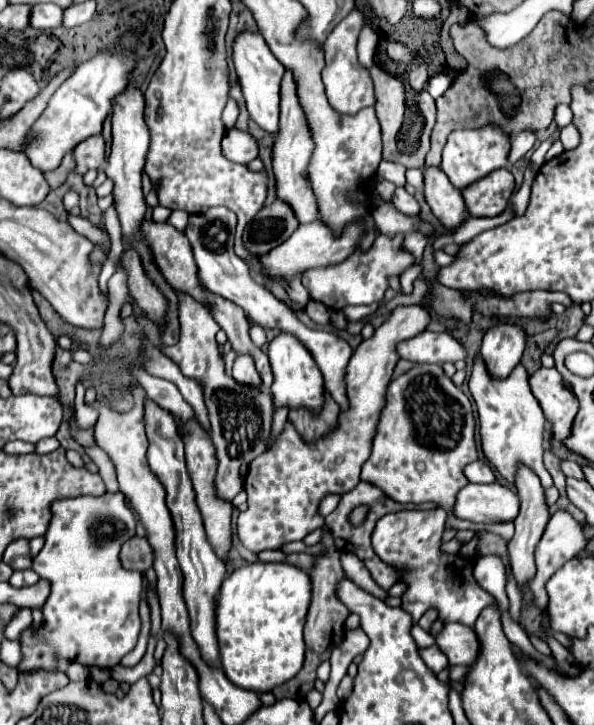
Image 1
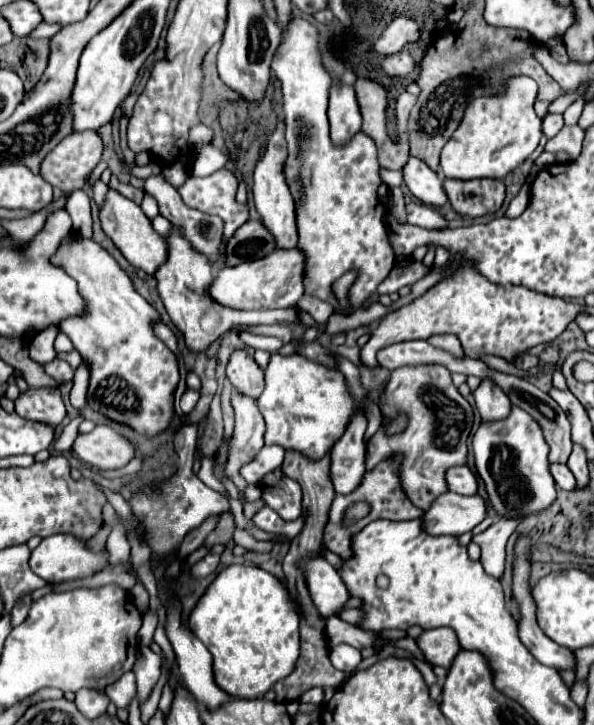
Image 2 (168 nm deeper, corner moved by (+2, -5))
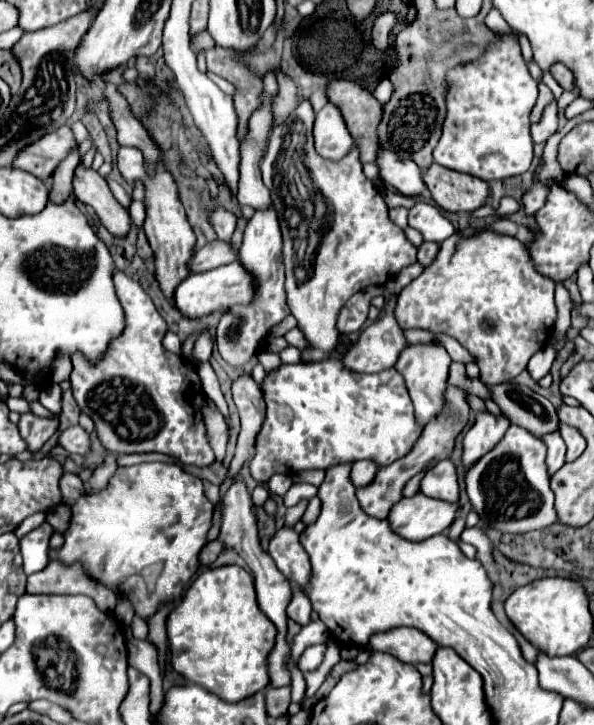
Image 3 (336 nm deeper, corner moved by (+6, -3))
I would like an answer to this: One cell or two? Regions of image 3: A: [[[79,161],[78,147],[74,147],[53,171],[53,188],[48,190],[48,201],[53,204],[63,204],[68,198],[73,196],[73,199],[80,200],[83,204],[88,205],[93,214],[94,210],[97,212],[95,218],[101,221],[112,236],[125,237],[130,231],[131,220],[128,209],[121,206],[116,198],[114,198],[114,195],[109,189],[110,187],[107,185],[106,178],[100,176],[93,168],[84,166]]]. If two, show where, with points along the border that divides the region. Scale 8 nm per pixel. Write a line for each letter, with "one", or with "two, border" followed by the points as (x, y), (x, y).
A: two, border (80, 163), (72, 171), (72, 195)

